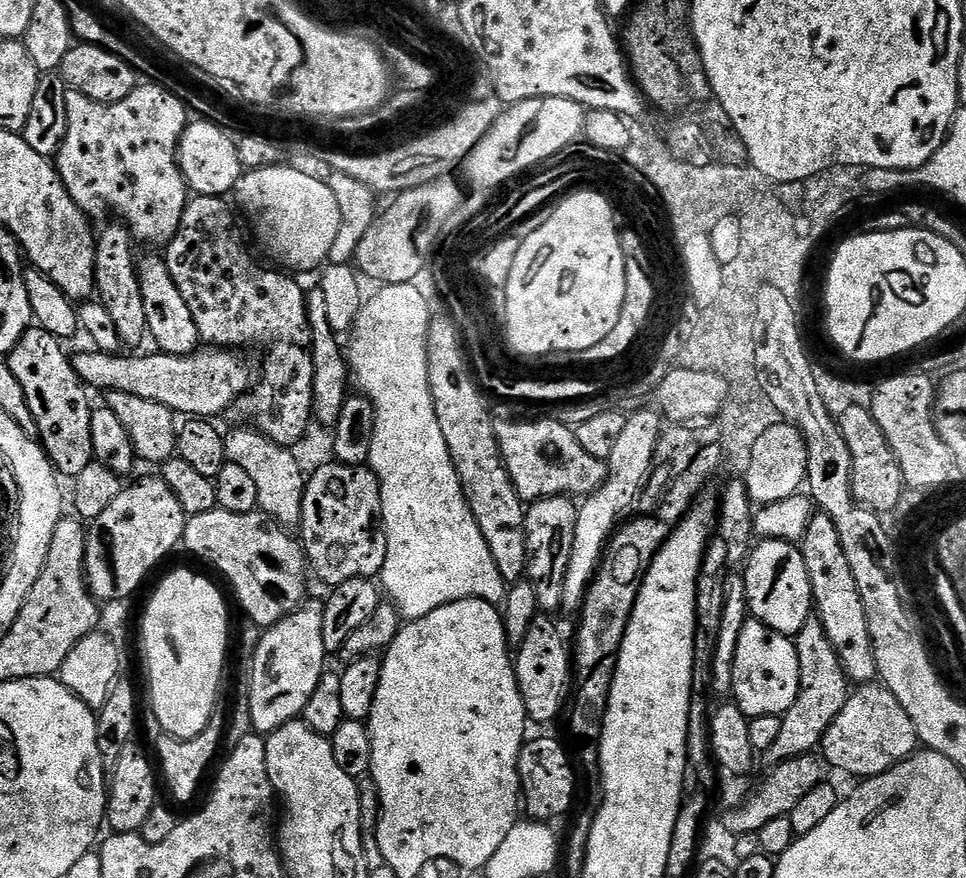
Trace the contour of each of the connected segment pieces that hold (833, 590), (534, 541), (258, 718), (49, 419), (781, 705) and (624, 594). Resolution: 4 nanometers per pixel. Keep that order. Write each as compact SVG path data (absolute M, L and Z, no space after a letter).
M813 511L810 526L806 526L806 534L798 541L798 547L806 562L806 574L810 574L815 615L822 622L849 681L857 685L875 681L875 655L872 652L866 610L863 609L858 584L849 563L846 562L846 554L838 538L838 526L834 526L834 522L825 512Z
M548 496L545 500L533 500L524 514L526 554L528 555L527 583L532 583L532 592L544 614L559 613L564 607L566 570L570 566L570 550L574 550L574 526L576 525L575 499L567 496Z
M315 598L309 599L294 614L278 622L272 628L263 629L256 653L252 655L250 671L252 677L248 680L248 716L257 733L267 734L286 726L286 722L303 717L306 702L310 702L310 694L318 687L318 682L324 677L326 653L320 640L322 618L324 617L323 603Z
M33 326L22 334L18 346L7 353L6 359L14 378L26 393L26 406L34 414L36 436L44 445L57 473L64 478L74 478L94 462L92 438L90 436L90 418L94 407L88 401L89 389L78 378L72 365L72 356L64 353L65 345L45 328Z
M749 619L742 626L734 654L732 690L736 705L745 716L779 716L794 706L800 693L798 650L793 637L770 630L760 620Z
M608 563L596 569L596 577L588 587L584 607L578 613L580 629L576 632L574 644L574 668L581 677L588 676L604 660L611 660L620 650L620 643L626 634L630 614L640 589L640 564Z

